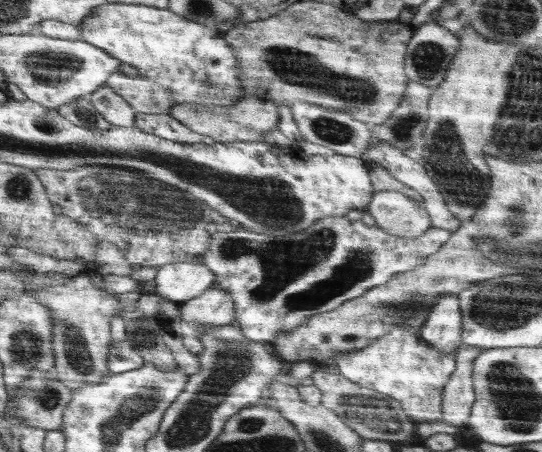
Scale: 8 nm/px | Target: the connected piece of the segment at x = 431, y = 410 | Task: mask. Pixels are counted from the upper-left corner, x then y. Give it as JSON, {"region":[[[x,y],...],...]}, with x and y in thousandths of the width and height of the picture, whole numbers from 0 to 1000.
{"region":[[[745,721],[729,723],[718,739],[701,743],[688,752],[688,757],[668,770],[666,777],[655,779],[625,779],[620,783],[616,799],[625,816],[625,827],[637,832],[637,838],[673,854],[673,858],[688,858],[703,872],[714,872],[729,885],[736,885],[744,894],[744,907],[751,912],[758,927],[769,938],[777,934],[799,934],[815,929],[814,916],[814,872],[821,850],[830,841],[830,834],[841,819],[841,783],[821,783],[819,779],[803,779],[786,752],[773,748],[775,739],[769,735],[755,735],[753,726]]]}

